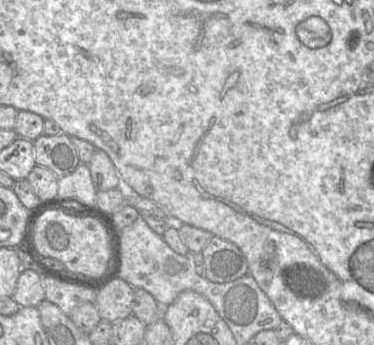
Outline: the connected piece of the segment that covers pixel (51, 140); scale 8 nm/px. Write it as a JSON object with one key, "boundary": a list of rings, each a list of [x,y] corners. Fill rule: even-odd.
{"boundary":[[[65,133],[42,134],[33,142],[36,165],[49,168],[58,178],[72,173],[81,163],[77,148]]]}

